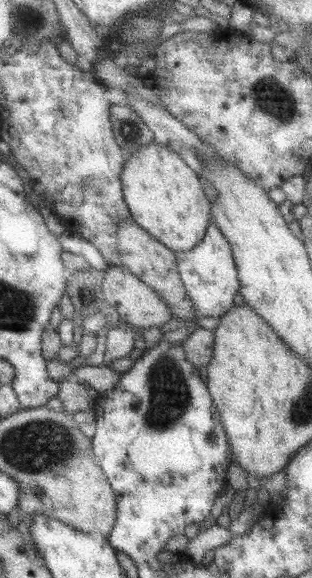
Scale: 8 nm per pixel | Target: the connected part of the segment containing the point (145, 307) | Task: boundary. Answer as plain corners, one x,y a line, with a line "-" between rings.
123,265
112,266
105,272
101,290
106,304
112,306
119,313
120,319
131,326
137,326
141,329
162,327
173,318
164,299

